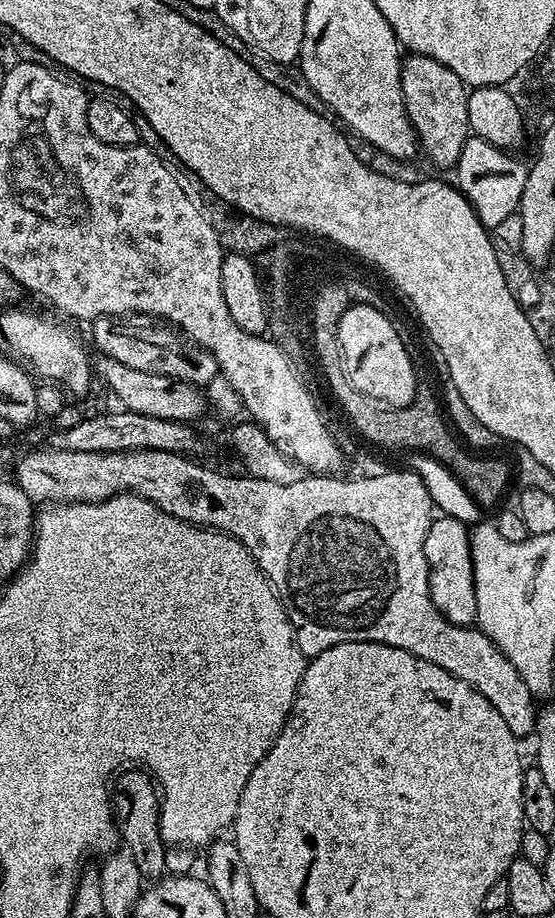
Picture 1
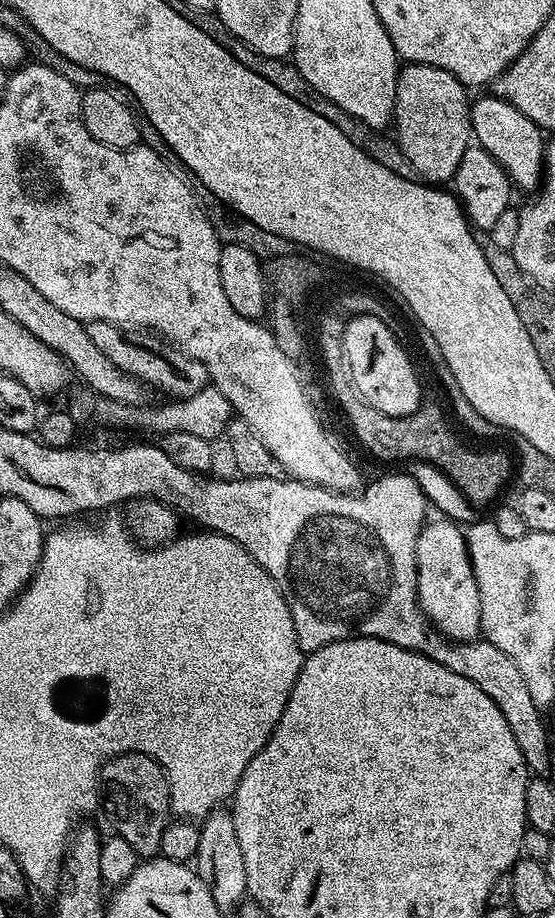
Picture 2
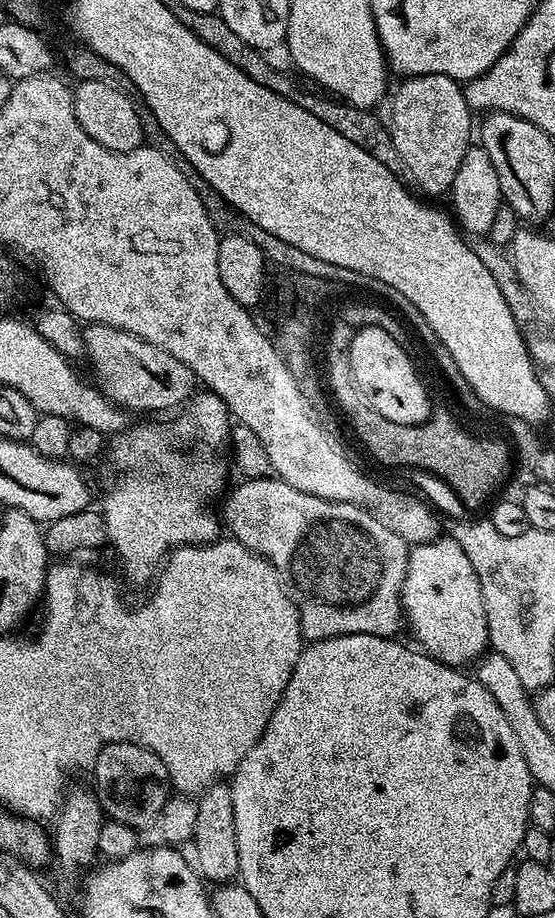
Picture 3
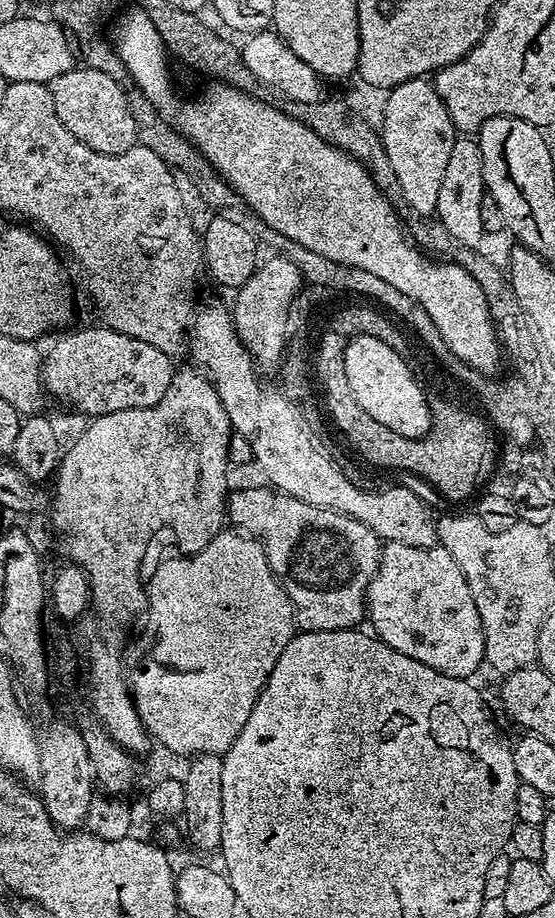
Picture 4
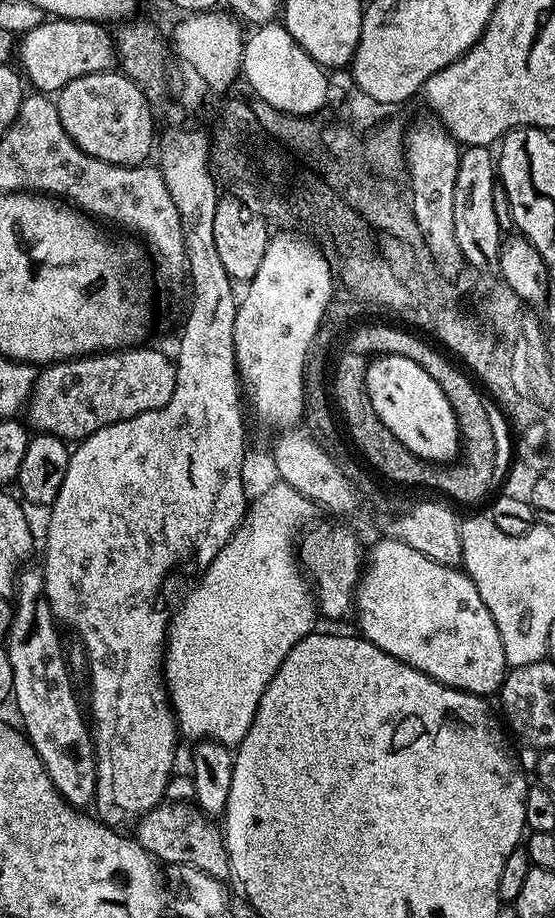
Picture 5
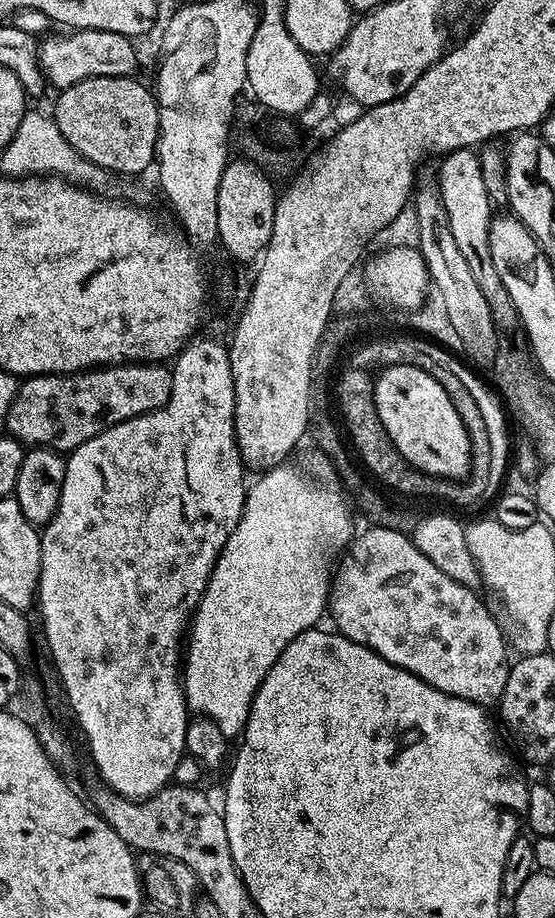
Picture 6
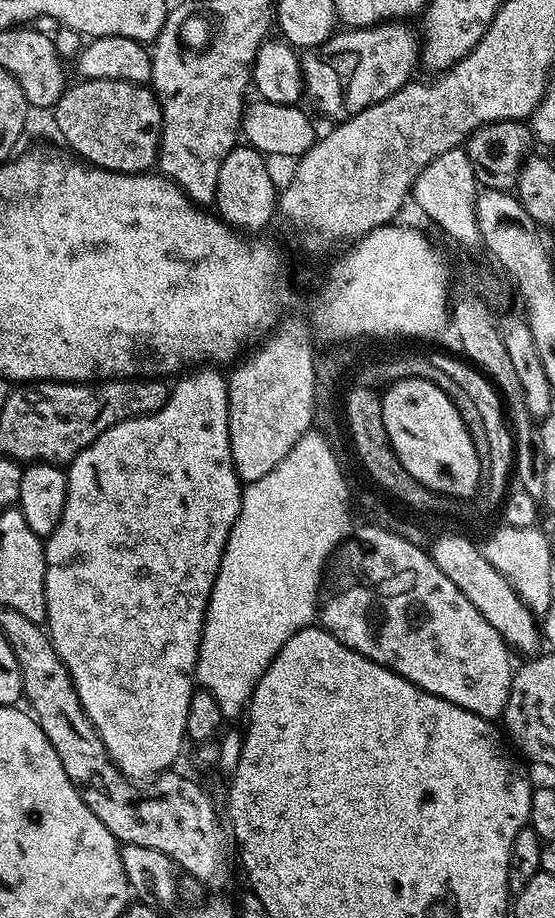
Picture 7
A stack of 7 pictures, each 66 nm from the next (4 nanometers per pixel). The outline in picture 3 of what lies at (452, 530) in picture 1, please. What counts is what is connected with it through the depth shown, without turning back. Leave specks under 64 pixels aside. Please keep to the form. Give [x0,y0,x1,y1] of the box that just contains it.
[400,534,489,669]

